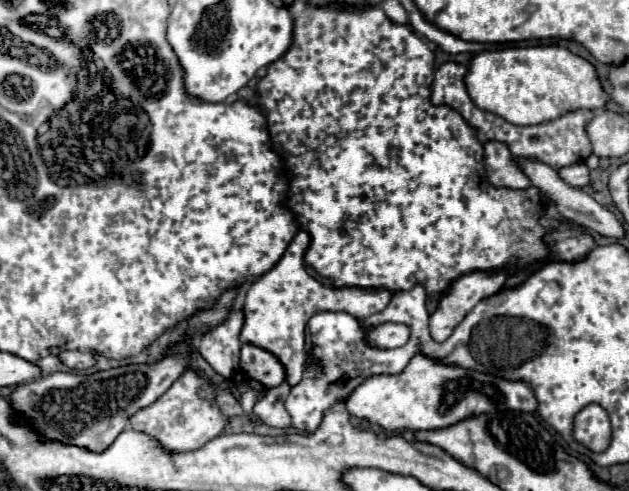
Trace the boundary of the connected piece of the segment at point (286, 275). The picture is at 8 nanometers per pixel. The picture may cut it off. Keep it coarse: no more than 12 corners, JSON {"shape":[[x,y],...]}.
{"shape":[[300,230],[244,302],[242,344],[274,354],[302,380],[310,316],[366,318],[386,288],[324,286],[304,266]]}

